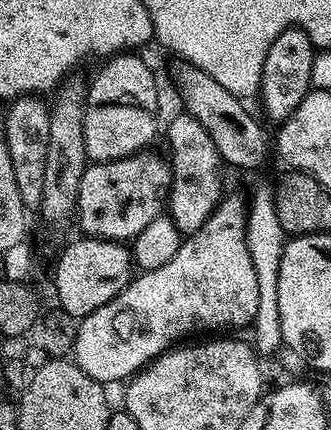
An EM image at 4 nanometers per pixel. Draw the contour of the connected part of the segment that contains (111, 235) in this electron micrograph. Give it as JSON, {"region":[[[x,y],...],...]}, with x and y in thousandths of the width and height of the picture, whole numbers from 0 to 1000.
{"region":[[[459,347],[326,377],[269,377],[248,402],[227,507],[257,549],[393,560],[465,505],[498,498],[517,435],[517,386],[492,358],[468,360]]]}

